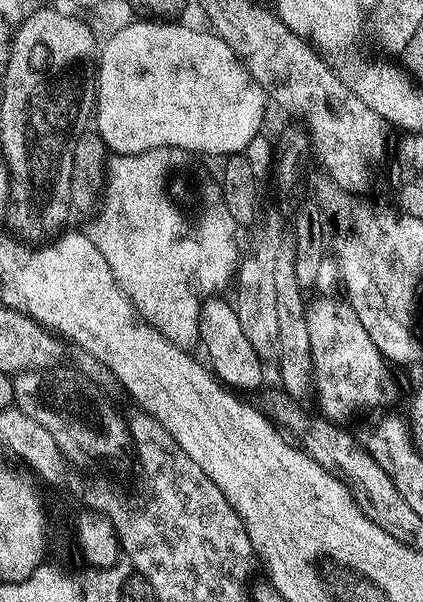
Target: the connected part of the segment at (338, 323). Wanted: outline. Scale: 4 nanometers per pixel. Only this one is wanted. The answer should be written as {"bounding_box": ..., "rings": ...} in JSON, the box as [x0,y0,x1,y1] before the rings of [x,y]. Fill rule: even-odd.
{"bounding_box":[307,298,389,424],"rings":[[[344,298],[317,299],[307,306],[307,333],[311,337],[313,386],[320,414],[344,424],[357,407],[377,407],[389,399],[389,371],[356,312]]]}

